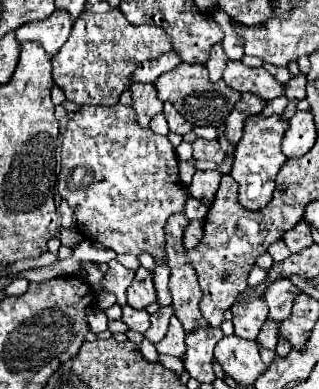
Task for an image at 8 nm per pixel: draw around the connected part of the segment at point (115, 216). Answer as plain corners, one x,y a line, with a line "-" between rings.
115,104
111,108
107,106
83,106
81,110
77,110
73,114
73,118
67,122
67,128
63,132
63,142
61,142
61,172
59,172
59,184
57,184
57,190
59,190
59,196
73,208
75,212
75,220
77,220
77,228
79,232
87,238
87,240
93,240
93,242
99,242
111,250
115,250
117,254
135,254
139,256
143,250
145,252
151,252
155,260
167,260
167,254
163,250
165,246
165,236
163,236
163,228
165,228
165,222
167,218
173,214
173,212
183,212
183,206
185,206
185,200
189,198
189,192
181,186
181,180
179,180
179,162
177,162
177,156
175,156
175,150
171,146
171,142
167,140
167,136
161,136
161,134
155,134
153,130
149,128
141,128
137,122
135,122
135,114
133,114
133,108
131,106
125,106
125,104

